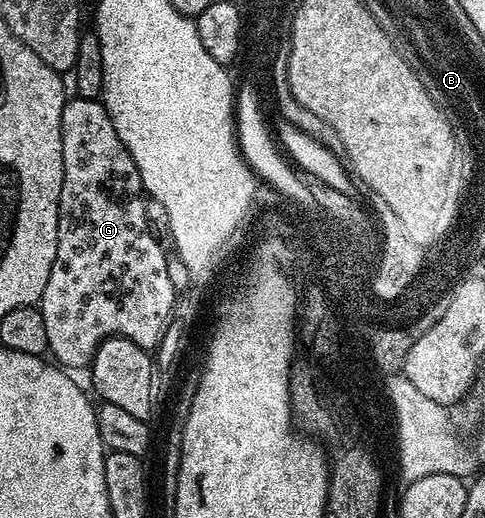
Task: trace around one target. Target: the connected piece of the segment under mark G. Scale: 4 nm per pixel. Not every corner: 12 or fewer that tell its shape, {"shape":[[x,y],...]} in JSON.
{"shape":[[102,100],[61,115],[57,259],[37,308],[76,371],[154,350],[176,292]]}

